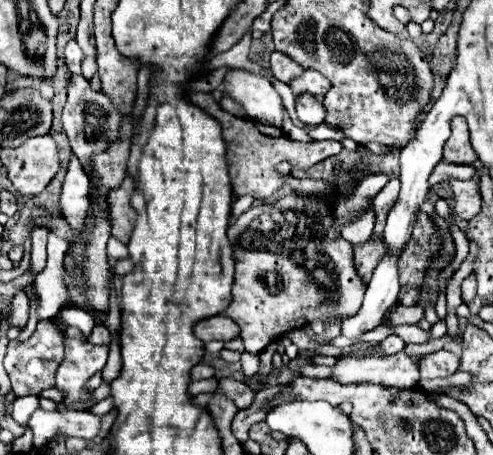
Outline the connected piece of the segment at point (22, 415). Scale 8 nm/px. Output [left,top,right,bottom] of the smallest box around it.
[11,395,39,425]

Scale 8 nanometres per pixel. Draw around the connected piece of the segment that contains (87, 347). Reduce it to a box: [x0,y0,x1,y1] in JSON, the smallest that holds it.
[57,339,107,403]

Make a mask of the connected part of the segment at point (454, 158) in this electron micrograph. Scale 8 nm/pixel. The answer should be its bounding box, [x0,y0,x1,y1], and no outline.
[443,117,477,165]

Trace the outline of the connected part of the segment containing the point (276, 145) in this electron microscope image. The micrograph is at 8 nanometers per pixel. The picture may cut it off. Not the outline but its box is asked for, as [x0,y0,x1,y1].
[189,93,343,201]

